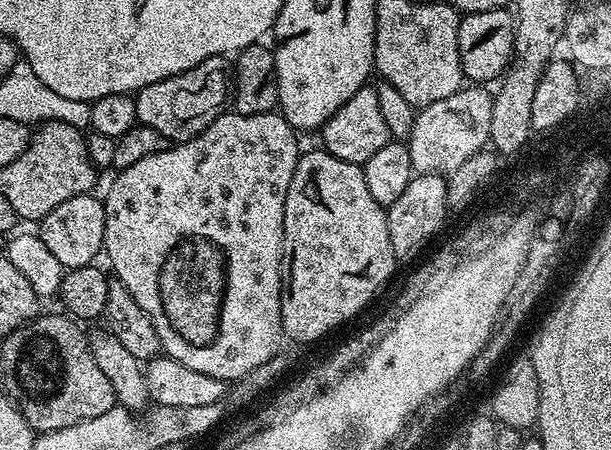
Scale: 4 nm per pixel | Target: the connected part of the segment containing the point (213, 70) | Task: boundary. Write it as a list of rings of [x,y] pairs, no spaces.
[[[225,56],[209,57],[188,71],[148,83],[148,87],[133,94],[137,124],[152,127],[152,131],[164,135],[171,143],[190,141],[227,108],[232,97],[231,69],[231,62]]]

